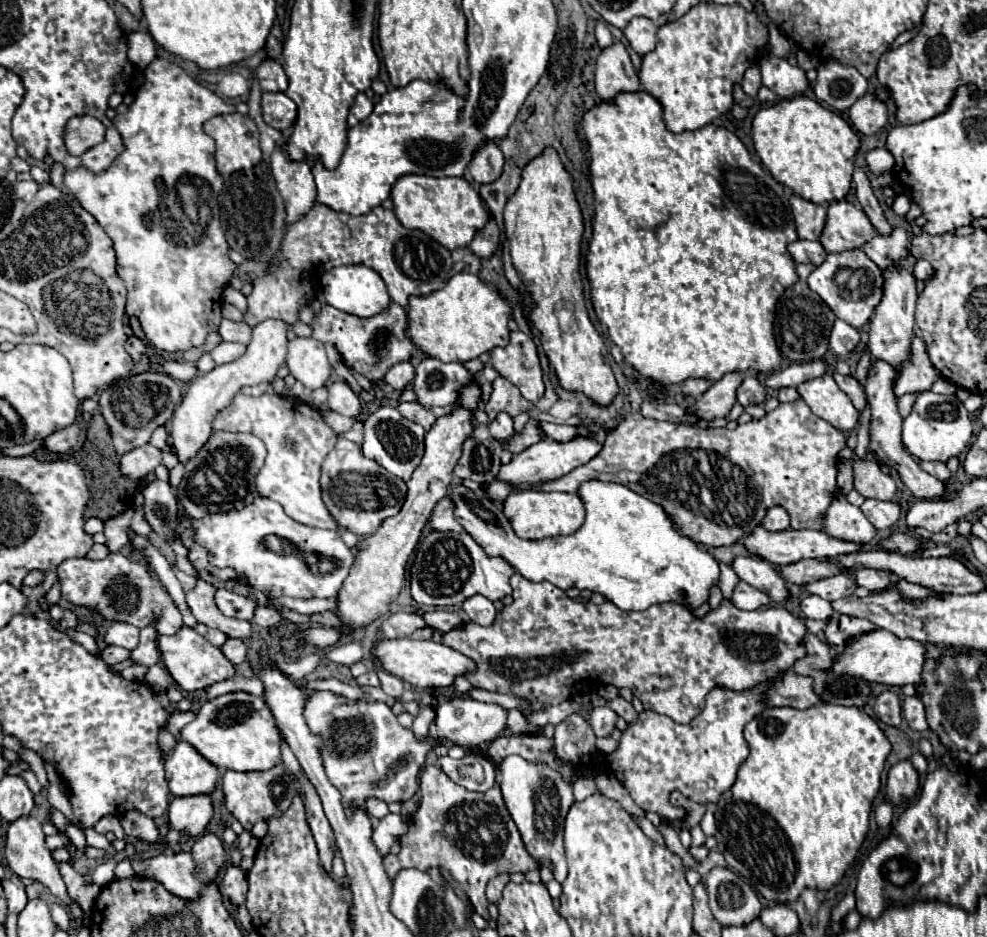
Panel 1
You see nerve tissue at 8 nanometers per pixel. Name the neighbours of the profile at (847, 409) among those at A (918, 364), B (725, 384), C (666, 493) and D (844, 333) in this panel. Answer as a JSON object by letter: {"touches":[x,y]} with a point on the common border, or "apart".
{"A":"apart","B":"apart","C":{"touches":[821,417]},"D":"apart"}

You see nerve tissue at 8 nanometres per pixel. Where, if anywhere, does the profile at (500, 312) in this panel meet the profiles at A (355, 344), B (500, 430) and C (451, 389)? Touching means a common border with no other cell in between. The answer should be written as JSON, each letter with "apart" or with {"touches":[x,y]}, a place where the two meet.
{"A":{"touches":[405,330]},"B":"apart","C":{"touches":[443,361]}}

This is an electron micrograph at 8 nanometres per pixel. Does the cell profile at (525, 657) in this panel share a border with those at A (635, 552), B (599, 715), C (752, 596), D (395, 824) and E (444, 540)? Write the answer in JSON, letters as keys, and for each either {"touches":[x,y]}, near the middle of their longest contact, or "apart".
{"A":{"touches":[649,606]},"B":"apart","C":{"touches":[746,609]},"D":"apart","E":{"touches":[511,585]}}

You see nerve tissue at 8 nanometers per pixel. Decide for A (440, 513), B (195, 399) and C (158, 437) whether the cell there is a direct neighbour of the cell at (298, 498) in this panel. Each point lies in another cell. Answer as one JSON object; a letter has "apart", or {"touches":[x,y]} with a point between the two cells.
{"A":"apart","B":{"touches":[221,409]},"C":"apart"}

